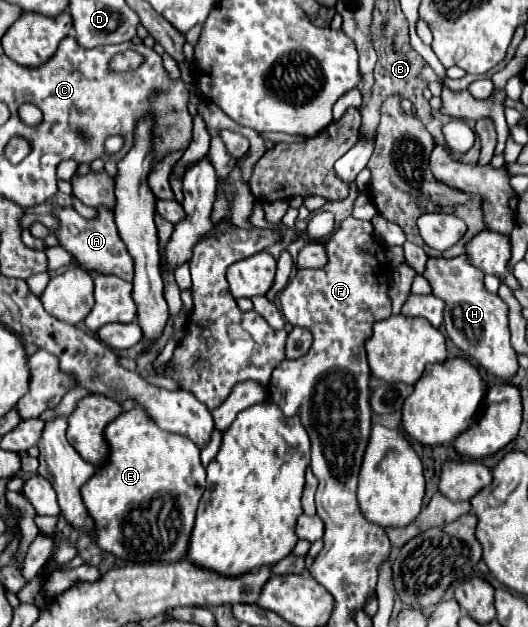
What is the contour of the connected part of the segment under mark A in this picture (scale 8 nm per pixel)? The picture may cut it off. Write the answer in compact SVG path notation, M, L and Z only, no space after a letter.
M71 206L67 208L57 208L55 218L59 220L59 226L55 230L55 236L59 240L59 246L65 248L69 254L73 254L83 268L95 270L95 272L105 272L105 274L115 274L127 282L133 280L133 258L129 256L127 248L123 246L123 240L119 238L119 232L113 222L113 212L107 208L97 208L99 214L93 220L87 220L79 216Z

